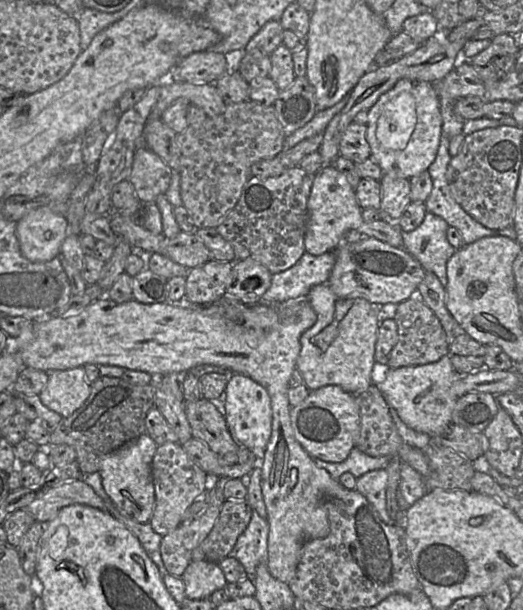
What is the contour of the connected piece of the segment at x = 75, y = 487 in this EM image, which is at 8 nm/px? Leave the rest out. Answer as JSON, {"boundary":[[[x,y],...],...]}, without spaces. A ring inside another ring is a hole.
{"boundary":[[[82,479],[66,481],[50,488],[33,500],[25,509],[41,523],[53,520],[60,509],[72,504],[83,504],[106,511],[103,499]]]}

